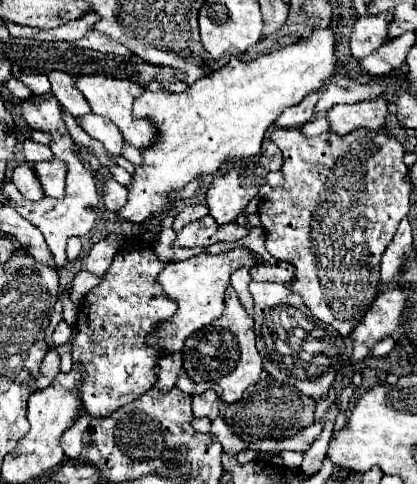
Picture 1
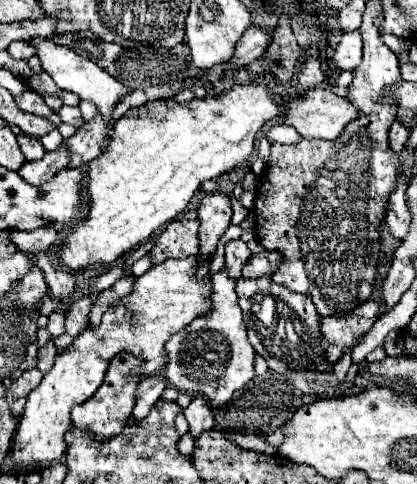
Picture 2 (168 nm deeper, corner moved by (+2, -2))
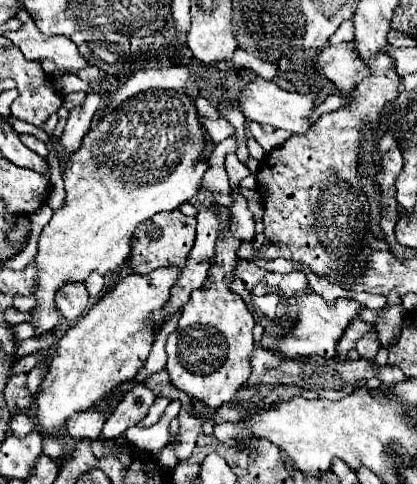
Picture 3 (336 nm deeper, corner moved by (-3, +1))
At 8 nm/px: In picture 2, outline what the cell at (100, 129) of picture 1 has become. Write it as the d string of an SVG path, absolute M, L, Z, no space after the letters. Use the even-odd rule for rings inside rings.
M62 106L58 110L54 110L54 114L58 114L62 118L62 122L72 124L74 128L80 128L80 124L84 124L80 108L72 108L72 106Z

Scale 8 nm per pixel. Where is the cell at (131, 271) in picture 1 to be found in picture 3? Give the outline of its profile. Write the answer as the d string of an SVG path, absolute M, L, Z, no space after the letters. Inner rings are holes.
M89 409L89 411L81 411L75 413L73 417L69 417L67 421L67 435L75 437L75 439L91 439L91 441L101 441L101 429L103 423L107 421L109 411L101 411L101 409Z

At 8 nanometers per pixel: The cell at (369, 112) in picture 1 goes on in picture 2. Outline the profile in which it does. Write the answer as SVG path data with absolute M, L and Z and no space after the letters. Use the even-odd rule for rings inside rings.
M312 88L308 92L304 92L302 96L294 96L288 102L288 106L284 108L282 122L296 128L296 132L304 140L314 140L314 138L336 140L336 136L342 132L342 128L348 124L348 120L354 120L354 118L356 118L356 110L352 108L352 104L348 104L346 98L340 98L324 88Z

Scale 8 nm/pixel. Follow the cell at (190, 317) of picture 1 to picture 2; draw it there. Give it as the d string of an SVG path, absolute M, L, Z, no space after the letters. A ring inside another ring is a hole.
M196 258L166 260L164 264L152 266L142 276L138 276L132 284L132 292L104 312L102 322L96 330L90 326L84 328L64 352L56 354L52 370L30 392L14 436L16 464L24 468L46 468L62 460L66 452L64 434L72 428L70 410L76 404L88 400L98 390L98 386L104 382L110 360L120 352L138 354L138 358L144 362L144 366L136 370L138 376L146 378L140 380L136 388L132 418L136 422L146 418L150 408L158 402L162 390L166 388L164 378L152 376L164 370L164 344L174 332L182 330L196 316L212 308L210 288L210 278L206 278L204 282L196 280Z

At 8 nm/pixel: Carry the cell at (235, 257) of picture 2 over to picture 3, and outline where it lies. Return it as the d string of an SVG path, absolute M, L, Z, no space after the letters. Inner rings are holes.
M237 189L233 191L233 197L235 197L235 203L229 207L229 213L231 213L229 229L241 243L253 241L253 237L255 237L255 221L253 221L251 211L247 209L247 201L245 201L245 197L241 193L237 193Z

